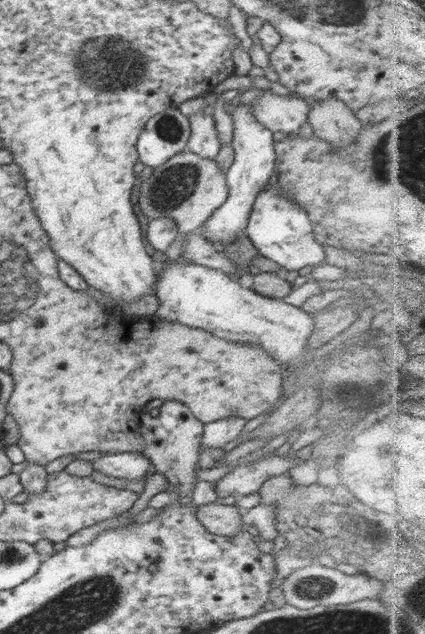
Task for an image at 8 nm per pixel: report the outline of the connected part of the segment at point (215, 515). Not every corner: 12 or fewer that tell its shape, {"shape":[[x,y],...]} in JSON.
{"shape":[[235,505],[199,506],[196,518],[219,536],[239,534],[245,523]]}

